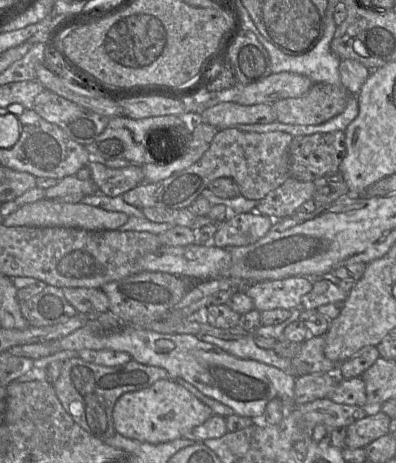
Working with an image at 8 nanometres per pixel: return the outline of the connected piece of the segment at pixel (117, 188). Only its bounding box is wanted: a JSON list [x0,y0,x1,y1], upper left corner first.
[85,161,144,197]

